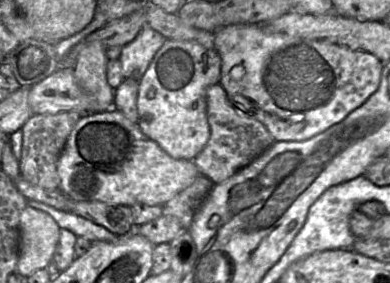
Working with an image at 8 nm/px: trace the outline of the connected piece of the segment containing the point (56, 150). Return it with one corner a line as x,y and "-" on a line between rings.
74,111
57,114
38,114
29,118
22,126
22,151
19,160
20,176
33,185
43,189
58,189
60,178
57,164
66,141
80,119
80,114

